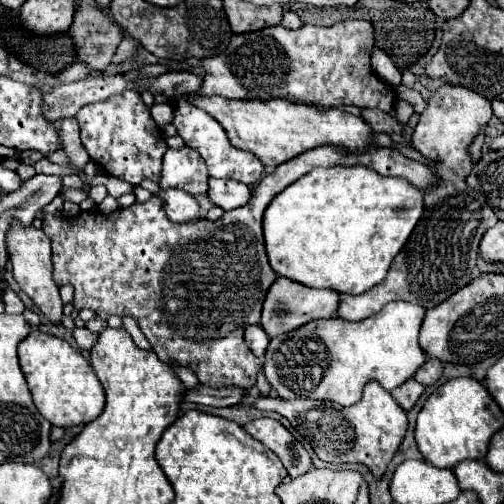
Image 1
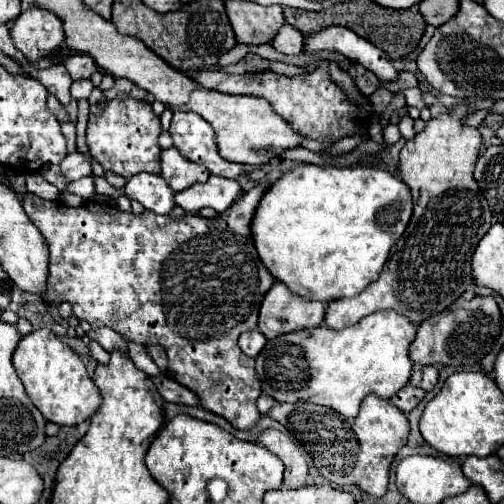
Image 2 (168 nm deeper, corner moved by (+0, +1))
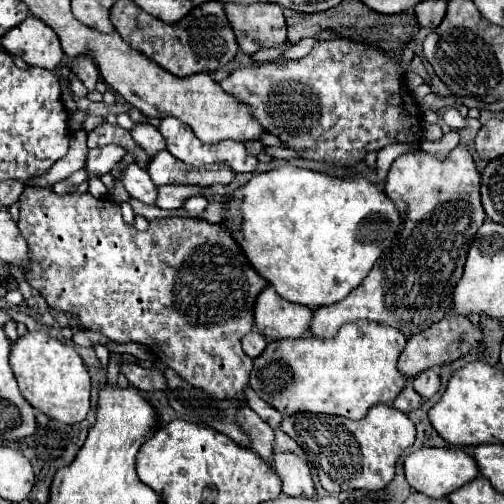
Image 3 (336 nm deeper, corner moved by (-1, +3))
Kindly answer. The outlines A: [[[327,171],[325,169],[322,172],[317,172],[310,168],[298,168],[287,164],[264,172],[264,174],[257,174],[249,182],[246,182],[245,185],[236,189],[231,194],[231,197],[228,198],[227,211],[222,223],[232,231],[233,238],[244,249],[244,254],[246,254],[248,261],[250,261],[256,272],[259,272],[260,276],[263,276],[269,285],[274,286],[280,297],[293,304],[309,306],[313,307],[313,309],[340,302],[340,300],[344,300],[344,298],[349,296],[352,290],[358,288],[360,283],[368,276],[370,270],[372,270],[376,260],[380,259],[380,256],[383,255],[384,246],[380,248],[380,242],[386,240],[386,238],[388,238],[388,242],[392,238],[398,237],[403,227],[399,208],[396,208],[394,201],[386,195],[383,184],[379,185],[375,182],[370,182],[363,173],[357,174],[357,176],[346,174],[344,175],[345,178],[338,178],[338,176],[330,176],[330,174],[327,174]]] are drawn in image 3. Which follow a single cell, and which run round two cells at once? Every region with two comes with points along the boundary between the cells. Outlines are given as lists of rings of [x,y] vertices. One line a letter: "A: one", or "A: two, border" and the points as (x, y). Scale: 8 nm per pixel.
A: one

